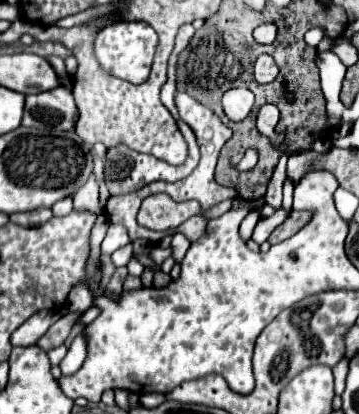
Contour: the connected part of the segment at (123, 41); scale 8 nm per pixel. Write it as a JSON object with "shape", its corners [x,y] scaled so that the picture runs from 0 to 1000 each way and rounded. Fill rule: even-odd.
{"shape":[[[337,53],[326,63],[304,63],[298,77],[281,77],[265,97],[265,111],[270,111],[270,140],[298,174],[309,174],[326,188],[359,193],[370,203],[393,203],[421,174],[437,82],[404,53]]]}

